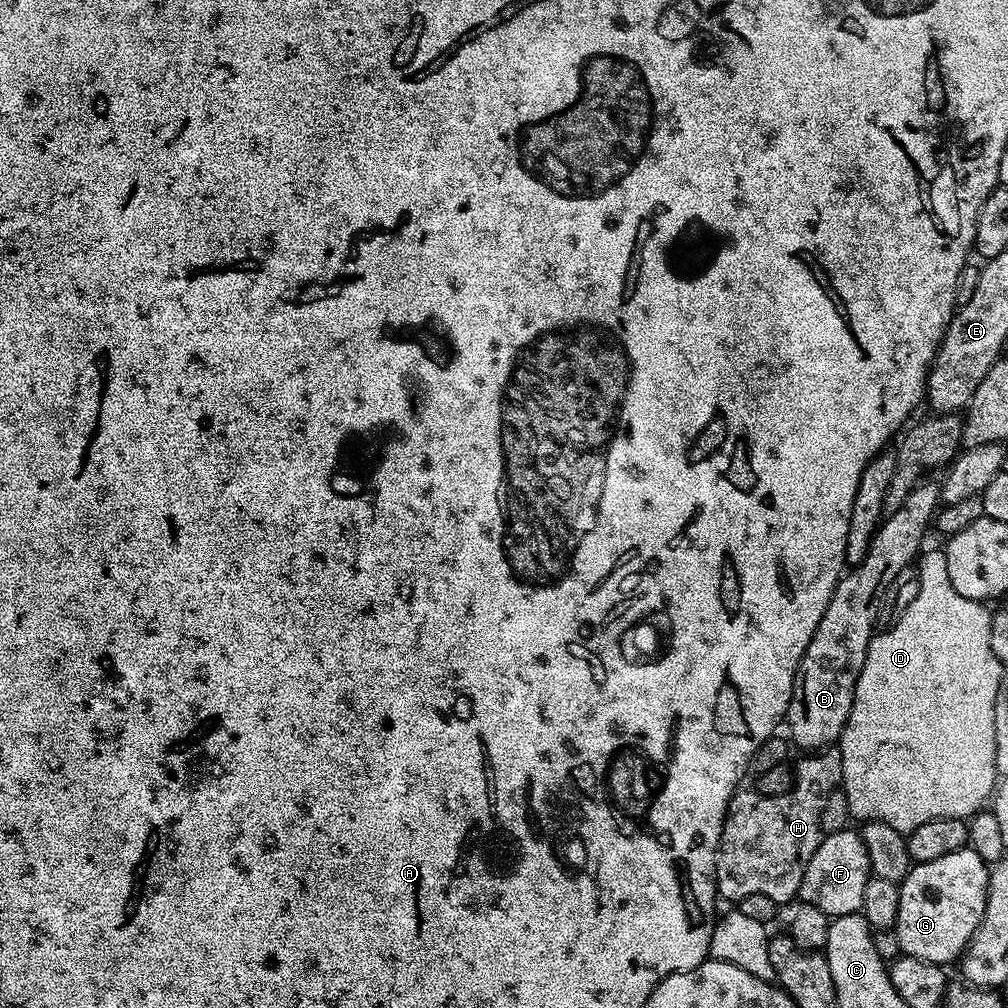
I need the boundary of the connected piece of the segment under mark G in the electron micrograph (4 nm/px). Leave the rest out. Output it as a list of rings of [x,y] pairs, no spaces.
[[[967,846],[954,850],[954,854],[942,854],[942,858],[934,858],[934,862],[913,863],[906,878],[898,885],[900,901],[894,931],[901,953],[941,966],[948,966],[951,960],[959,961],[984,917],[989,875],[989,865],[982,858],[978,858],[973,848]]]

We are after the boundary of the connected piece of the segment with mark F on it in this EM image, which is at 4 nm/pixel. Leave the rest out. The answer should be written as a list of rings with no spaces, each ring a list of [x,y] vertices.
[[[848,828],[840,829],[823,840],[818,850],[814,852],[814,857],[807,864],[806,872],[802,878],[802,886],[799,888],[798,898],[803,903],[818,906],[830,918],[860,912],[866,886],[873,877],[870,854],[866,854],[866,842],[860,837],[859,831],[850,832],[849,830]]]

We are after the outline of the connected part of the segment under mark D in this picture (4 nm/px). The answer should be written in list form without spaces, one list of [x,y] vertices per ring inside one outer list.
[[[925,551],[918,560],[920,574],[918,598],[914,598],[914,602],[911,602],[910,606],[906,606],[904,611],[899,613],[900,621],[893,628],[888,628],[885,632],[877,631],[869,642],[865,665],[862,666],[861,673],[858,674],[857,678],[850,718],[838,741],[849,817],[855,818],[857,816],[860,822],[881,820],[886,822],[886,826],[894,826],[894,830],[905,834],[922,826],[922,822],[930,822],[938,818],[964,820],[975,816],[985,807],[986,801],[993,795],[998,783],[994,710],[996,709],[996,695],[1000,689],[1000,663],[990,646],[993,613],[987,612],[984,609],[987,607],[981,601],[962,598],[962,594],[958,594],[958,590],[954,590],[943,551],[927,552]]]

